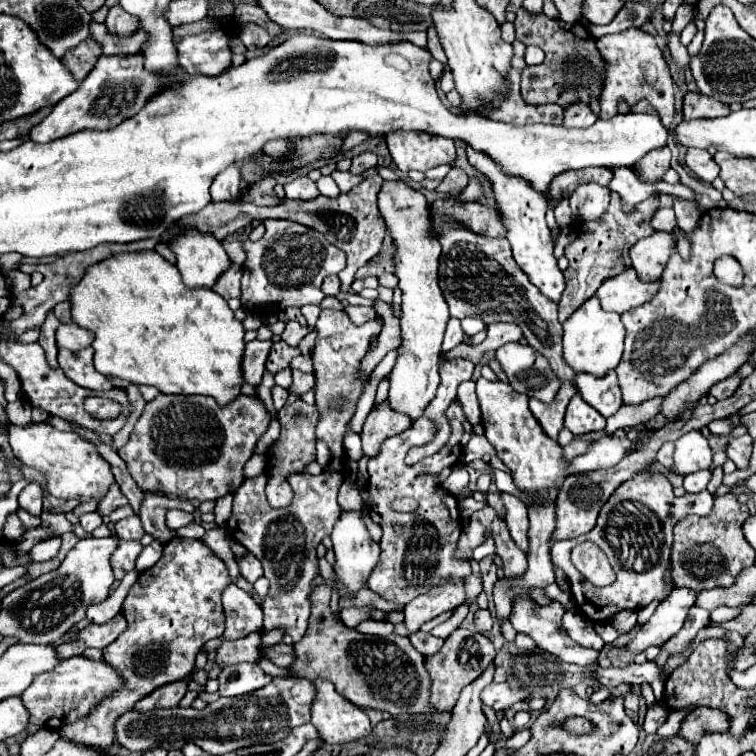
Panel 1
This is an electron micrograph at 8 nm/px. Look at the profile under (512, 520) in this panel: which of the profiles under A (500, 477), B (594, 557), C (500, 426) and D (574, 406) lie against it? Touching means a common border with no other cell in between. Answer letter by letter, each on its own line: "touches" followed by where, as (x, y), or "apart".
A: touches (510, 493)
B: apart
C: touches (527, 529)
D: apart

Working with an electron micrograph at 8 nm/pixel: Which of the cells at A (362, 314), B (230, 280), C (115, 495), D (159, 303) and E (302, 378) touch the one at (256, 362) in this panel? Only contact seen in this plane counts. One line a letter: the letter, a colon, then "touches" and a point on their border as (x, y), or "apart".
A: apart
B: apart
C: apart
D: touches (240, 363)
E: apart

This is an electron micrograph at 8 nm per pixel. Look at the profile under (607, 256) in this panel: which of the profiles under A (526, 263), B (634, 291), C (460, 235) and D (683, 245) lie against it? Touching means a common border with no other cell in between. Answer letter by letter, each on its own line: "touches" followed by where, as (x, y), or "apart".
A: touches (565, 286)
B: touches (610, 277)
C: touches (557, 315)
D: apart

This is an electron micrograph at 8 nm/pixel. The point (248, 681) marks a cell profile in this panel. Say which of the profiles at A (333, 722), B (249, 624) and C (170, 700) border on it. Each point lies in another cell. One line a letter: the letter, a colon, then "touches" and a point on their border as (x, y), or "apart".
A: apart
B: apart
C: apart

